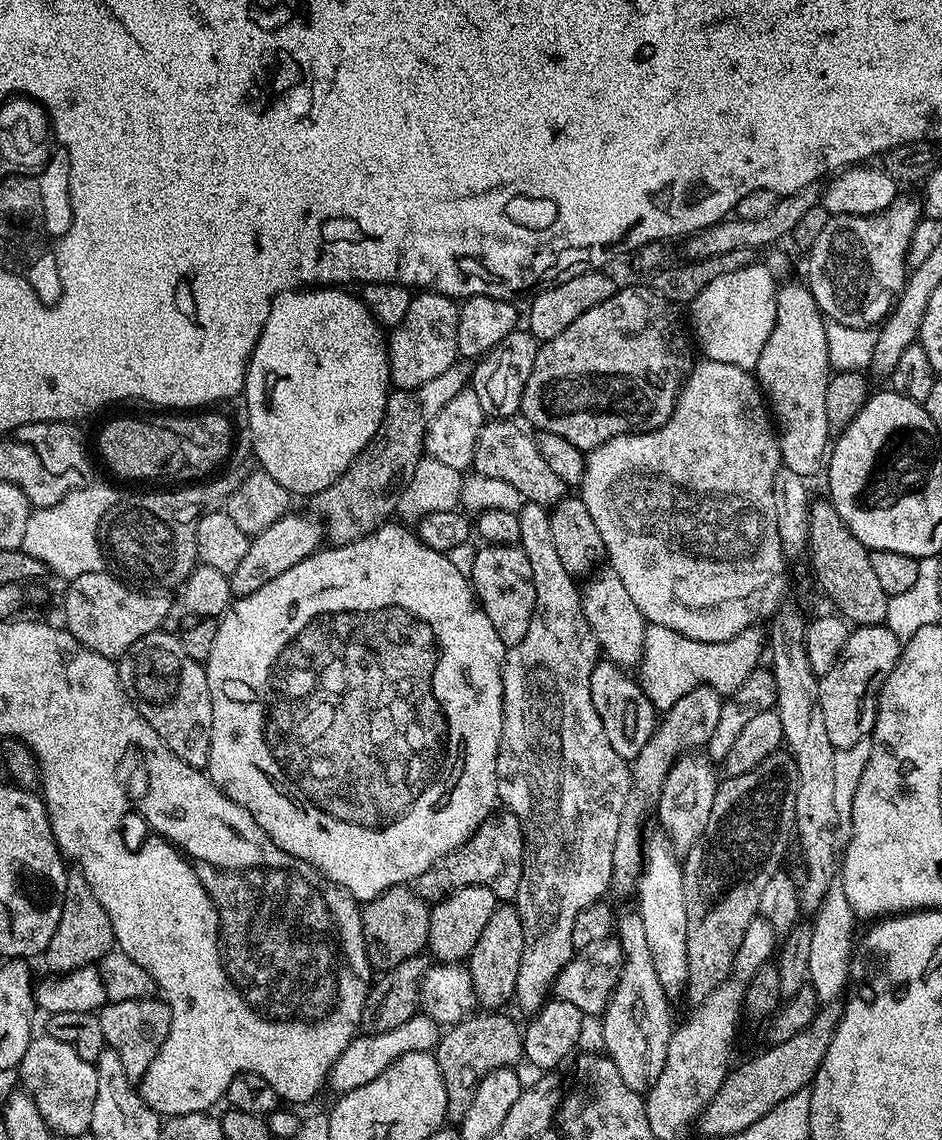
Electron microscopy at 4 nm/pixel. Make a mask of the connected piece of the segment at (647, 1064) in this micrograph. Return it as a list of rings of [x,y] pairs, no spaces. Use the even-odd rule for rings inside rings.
[[[639,911],[628,912],[621,920],[619,917],[614,932],[617,937],[620,935],[618,943],[622,963],[620,981],[608,1000],[608,1009],[602,1013],[603,1051],[611,1056],[614,1066],[618,1066],[622,1082],[626,1082],[630,1090],[644,1094],[666,1066],[666,1054],[674,1031],[672,1012],[668,1009],[670,1001],[662,990],[662,982],[658,982],[658,974],[654,974],[654,962],[650,962],[650,950],[646,947],[646,930],[642,927]]]

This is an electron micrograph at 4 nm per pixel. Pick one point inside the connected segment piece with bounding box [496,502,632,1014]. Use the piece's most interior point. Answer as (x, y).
(556, 771)

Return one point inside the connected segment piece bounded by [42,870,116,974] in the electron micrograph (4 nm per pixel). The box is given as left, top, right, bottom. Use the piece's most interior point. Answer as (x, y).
(84, 935)

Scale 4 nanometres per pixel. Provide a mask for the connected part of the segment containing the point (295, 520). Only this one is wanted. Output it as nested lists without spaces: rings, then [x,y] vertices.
[[[296,510],[289,511],[287,516],[278,518],[274,526],[266,526],[266,530],[255,533],[249,539],[246,558],[242,558],[238,570],[230,574],[233,597],[249,596],[254,594],[254,590],[262,590],[266,582],[274,582],[278,574],[286,574],[290,566],[317,552],[325,539],[326,529],[315,515],[312,516],[299,516]]]

